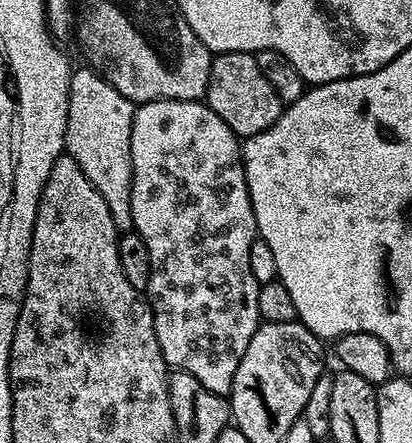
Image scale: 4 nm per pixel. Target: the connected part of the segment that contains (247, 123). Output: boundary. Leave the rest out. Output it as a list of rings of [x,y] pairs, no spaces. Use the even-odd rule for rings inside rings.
[[[252,53],[217,54],[210,62],[210,78],[204,100],[242,139],[257,137],[270,129],[284,108],[284,102],[276,95],[272,83],[264,79],[264,71],[260,71],[258,58]]]

